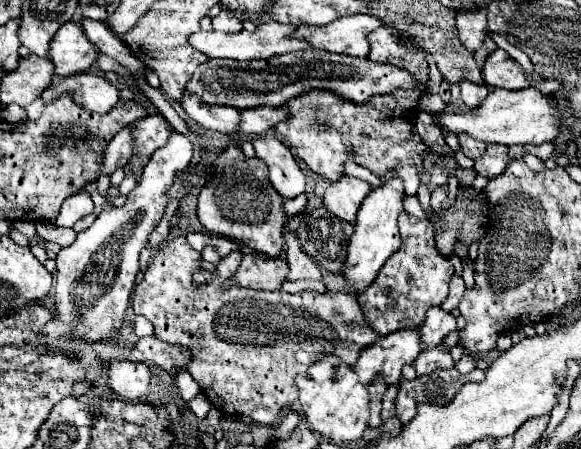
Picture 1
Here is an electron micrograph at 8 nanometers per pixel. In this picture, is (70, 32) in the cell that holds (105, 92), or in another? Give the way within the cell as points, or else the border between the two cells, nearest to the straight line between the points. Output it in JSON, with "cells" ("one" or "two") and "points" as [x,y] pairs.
{"cells":"two","points":[[57,78],[74,76],[75,74],[88,73],[91,71]]}

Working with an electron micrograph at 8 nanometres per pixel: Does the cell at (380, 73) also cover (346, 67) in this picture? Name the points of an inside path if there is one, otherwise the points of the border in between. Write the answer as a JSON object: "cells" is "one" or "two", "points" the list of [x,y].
{"cells":"one","points":[[363,70]]}

